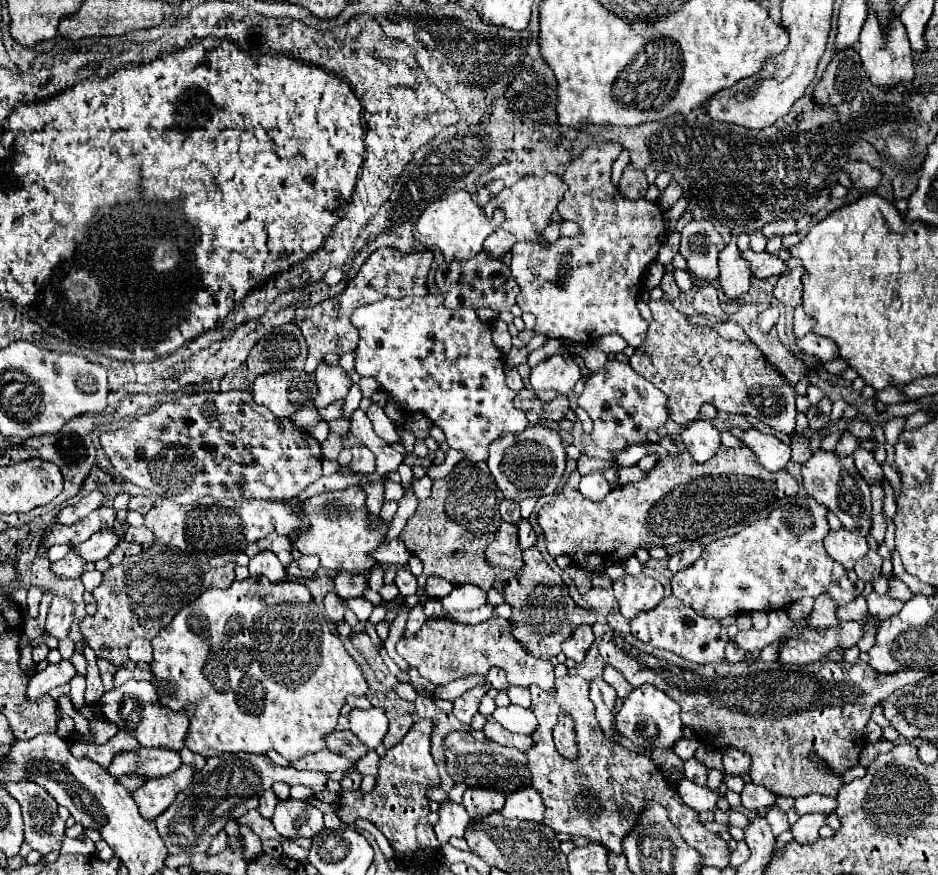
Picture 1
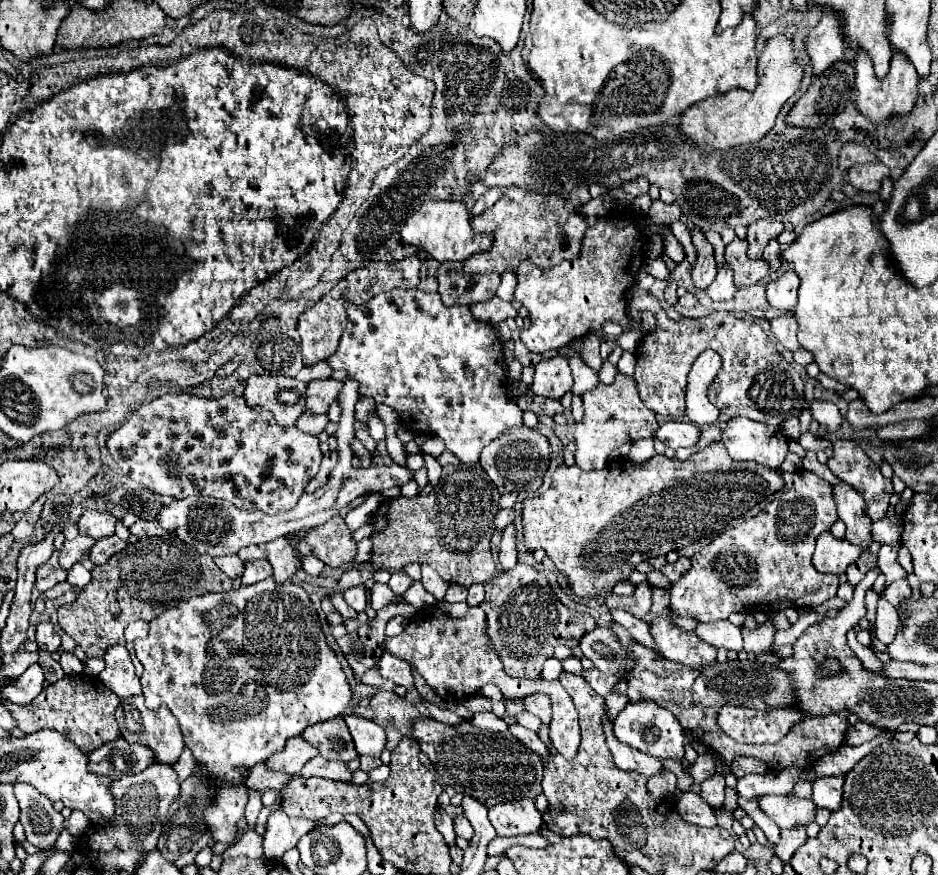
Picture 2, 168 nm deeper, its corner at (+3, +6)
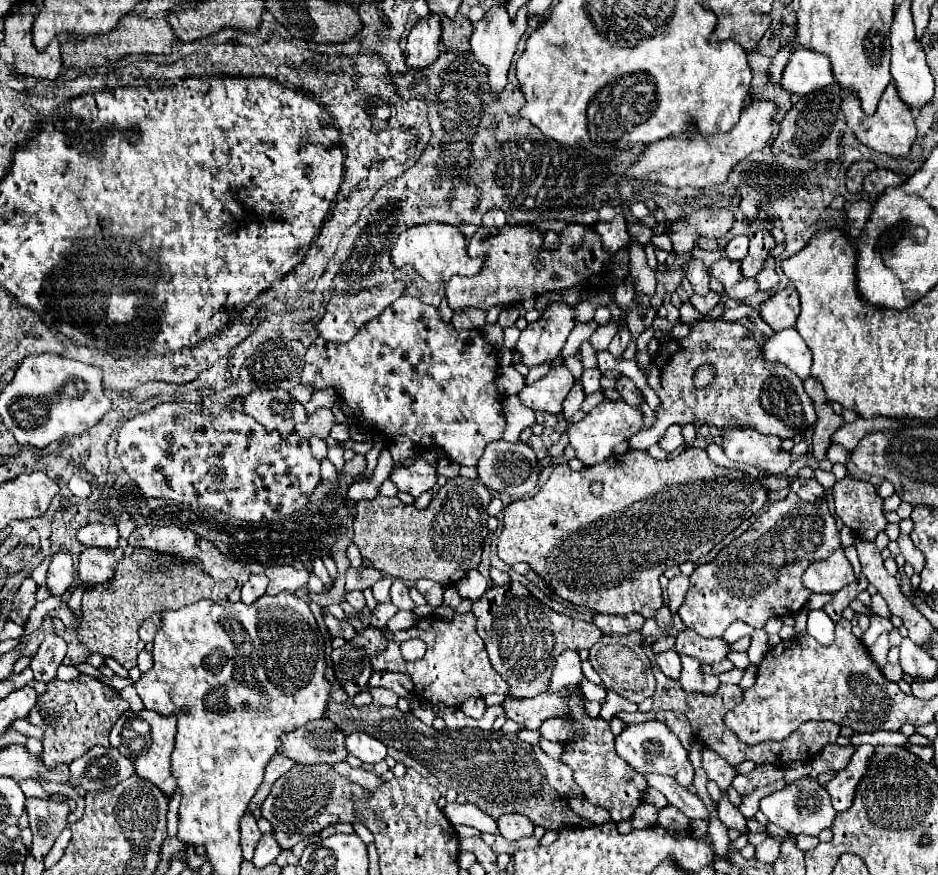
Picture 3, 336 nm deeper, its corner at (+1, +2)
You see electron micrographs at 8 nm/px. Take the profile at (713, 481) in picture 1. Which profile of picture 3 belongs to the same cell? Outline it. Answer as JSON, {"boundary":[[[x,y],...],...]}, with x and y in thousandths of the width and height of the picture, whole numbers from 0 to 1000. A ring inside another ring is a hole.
{"boundary":[[[732,512],[728,519],[724,521],[713,521],[711,526],[698,526],[694,523],[690,517],[683,514],[671,514],[666,519],[654,519],[649,526],[645,526],[645,530],[634,530],[634,533],[626,533],[619,539],[611,539],[604,530],[594,530],[587,546],[575,558],[572,565],[549,571],[545,576],[538,578],[536,583],[536,608],[530,617],[530,633],[538,645],[551,645],[551,642],[560,642],[566,647],[566,651],[600,686],[615,690],[615,693],[624,693],[632,699],[639,702],[673,702],[679,699],[686,706],[698,706],[703,693],[703,658],[715,649],[715,647],[724,647],[728,642],[743,642],[745,638],[754,635],[760,624],[764,619],[769,619],[775,610],[779,610],[784,603],[790,601],[790,597],[794,597],[796,592],[801,592],[813,576],[818,574],[818,560],[809,553],[809,549],[803,549],[799,542],[788,539],[788,537],[777,537],[771,533],[764,533],[760,526],[756,526],[756,521],[752,519],[749,512]],[[639,549],[643,551],[643,562],[641,567],[632,567],[630,565],[630,551]]]}

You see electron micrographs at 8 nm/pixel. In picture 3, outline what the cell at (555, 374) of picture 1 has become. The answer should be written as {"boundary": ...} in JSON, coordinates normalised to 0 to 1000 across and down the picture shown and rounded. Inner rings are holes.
{"boundary":[[[604,418],[587,421],[581,432],[575,432],[572,437],[562,439],[553,448],[553,457],[566,469],[598,473],[600,457],[604,455],[609,441],[611,441],[611,430],[604,423]]]}

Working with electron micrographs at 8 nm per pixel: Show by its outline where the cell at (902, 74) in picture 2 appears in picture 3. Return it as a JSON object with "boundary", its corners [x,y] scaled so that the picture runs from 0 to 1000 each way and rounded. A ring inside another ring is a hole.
{"boundary":[[[954,96],[946,98],[946,103],[941,105],[941,112],[937,117],[937,123],[935,123],[935,128],[931,133],[924,133],[918,126],[916,112],[909,110],[909,105],[899,105],[899,110],[897,110],[897,126],[901,130],[903,144],[909,149],[912,158],[918,165],[922,165],[924,169],[929,169],[933,174],[952,178],[952,181],[969,178],[971,165],[975,160],[975,137],[973,137],[973,128],[969,126],[969,121],[958,112],[958,107],[954,103]]]}

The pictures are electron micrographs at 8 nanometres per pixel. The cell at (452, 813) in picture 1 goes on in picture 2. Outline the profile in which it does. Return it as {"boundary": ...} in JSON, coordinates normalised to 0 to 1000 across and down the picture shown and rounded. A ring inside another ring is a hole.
{"boundary":[[[483,933],[483,942],[485,942],[487,955],[491,955],[496,960],[500,960],[504,955],[504,946],[502,946],[502,942],[500,942],[500,937],[496,933]]]}

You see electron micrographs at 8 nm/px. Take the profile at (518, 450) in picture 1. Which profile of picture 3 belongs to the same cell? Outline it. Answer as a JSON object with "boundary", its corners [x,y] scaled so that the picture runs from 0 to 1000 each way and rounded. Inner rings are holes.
{"boundary":[[[532,503],[530,507],[521,507],[521,512],[517,512],[517,519],[509,530],[509,539],[511,539],[511,551],[515,551],[519,558],[534,562],[534,565],[558,569],[568,562],[577,537],[575,537],[570,517],[562,507],[558,505],[543,507],[543,505]]]}

